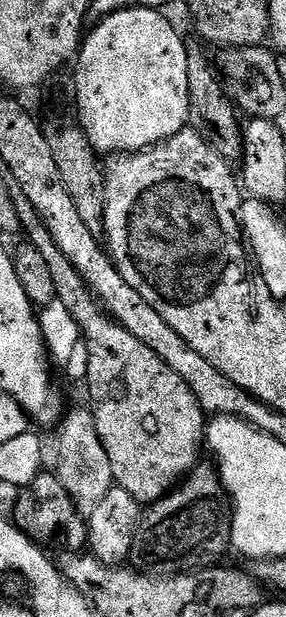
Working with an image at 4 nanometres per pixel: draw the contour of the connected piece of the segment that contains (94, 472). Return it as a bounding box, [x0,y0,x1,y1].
[57,407,114,515]

